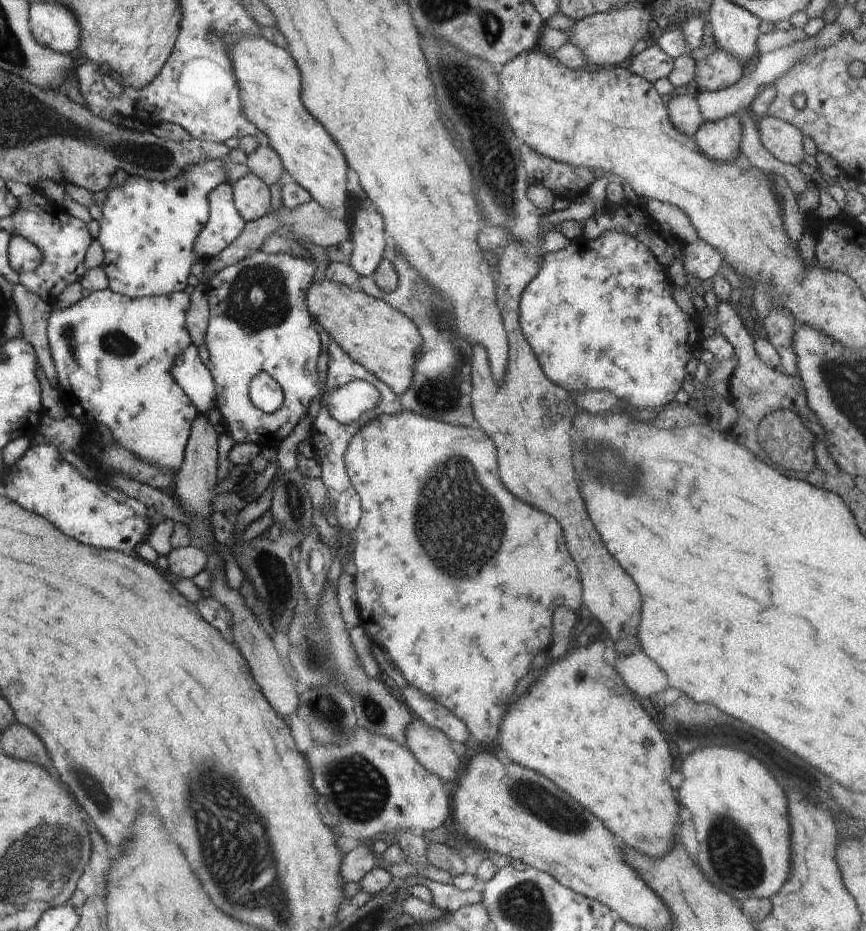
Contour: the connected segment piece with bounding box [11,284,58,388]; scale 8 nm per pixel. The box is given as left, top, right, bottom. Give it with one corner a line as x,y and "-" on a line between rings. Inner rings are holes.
23,284
13,285
11,293
22,323
21,338
33,346
38,363
46,373
46,378
53,388
57,388
58,373
47,339
47,322
52,308
51,302
30,292

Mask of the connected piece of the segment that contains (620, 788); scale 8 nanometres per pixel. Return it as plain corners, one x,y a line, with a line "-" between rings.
596,638
596,642
592,642
585,647
574,645
564,656
556,659
554,664
545,666
546,670
538,676
538,680
530,686
528,692
520,694
506,710
506,716
500,721
498,727
497,738
494,746
498,746
498,752
504,759
519,764
524,768
529,768
534,772
540,773
542,776
548,777
558,788
561,788
567,795
570,795
578,804
587,808
594,816
597,816
603,825
616,838
640,851
643,855
649,857
661,857
665,852
668,852
673,844
676,843
674,834
675,826
679,823
679,803
674,796
675,790
670,786
668,777
672,774
674,768
674,760
670,754
670,746
666,741
664,732
656,728
656,724
652,722
652,718
644,712
644,708
640,706
640,702
636,700
635,694
628,690
629,686
621,677
621,674
604,659
604,644

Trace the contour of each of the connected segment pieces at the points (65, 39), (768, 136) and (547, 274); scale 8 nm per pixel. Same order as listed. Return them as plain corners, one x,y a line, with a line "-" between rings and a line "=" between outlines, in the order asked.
60,3
30,4
29,31
38,44
60,54
75,54
80,43
75,16
=
763,115
759,134
764,148
783,163
797,165
804,160
804,135
782,119
=
618,229
604,231
602,236
594,240
588,240
581,237
579,241
572,241
568,248
561,251
546,253
543,256
541,267
537,275
526,286
526,290
521,294
522,300
519,302
520,326
522,332
532,346
532,352
538,356
538,362
554,384
576,390
576,392
586,392
586,390
608,390
620,400
636,406
636,408
658,408
658,406
671,405
682,383
688,376
685,366
693,358
696,350
702,350
702,341
700,322
696,317
687,316
687,314
676,304
671,291
672,281
663,269
663,266
657,261
657,258
642,244
637,238
626,234

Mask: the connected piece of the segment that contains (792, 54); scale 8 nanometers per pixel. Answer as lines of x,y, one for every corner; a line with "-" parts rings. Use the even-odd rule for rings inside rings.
830,20
814,37
808,37
802,42
798,41
792,46
787,46
771,53
758,54
754,62
751,63
749,70
736,84
719,91
696,92
697,105
699,106
703,122
716,122
723,118
738,116
742,112
745,112
752,105
753,99
758,96
765,86
772,84
782,74
788,72
792,68
792,65
801,58
812,54
816,49
826,48
834,44
837,40
840,40
841,34
844,31
835,22

